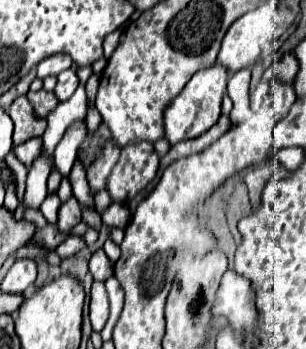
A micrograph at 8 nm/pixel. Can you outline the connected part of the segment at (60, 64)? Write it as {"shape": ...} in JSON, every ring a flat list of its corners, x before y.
{"shape":[[60,54,60,56,50,56,48,60,42,60,42,62,36,66,36,76,38,76,40,80,44,80,44,78,48,78,48,76,58,76,60,72,68,70,70,66,72,66,72,58,70,58,70,56,64,56,64,54]]}

